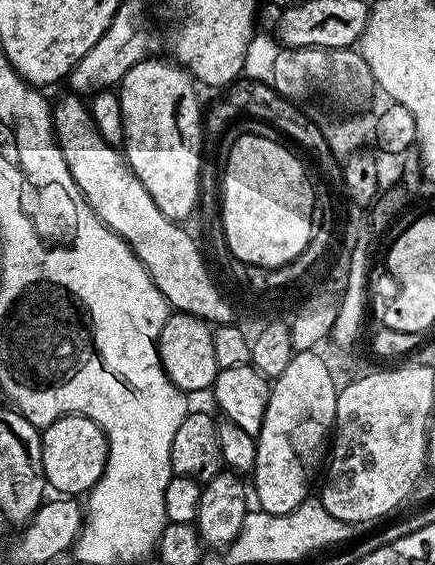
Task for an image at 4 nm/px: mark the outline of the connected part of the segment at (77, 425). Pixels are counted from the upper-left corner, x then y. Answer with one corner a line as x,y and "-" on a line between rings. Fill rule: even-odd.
63,415
56,419
50,426
43,428
40,436
42,441
42,465
44,477
49,488
53,492
64,497
80,497
91,491
92,486
102,477
104,466
108,460
108,439
102,433
102,429
93,419
87,419
85,415

